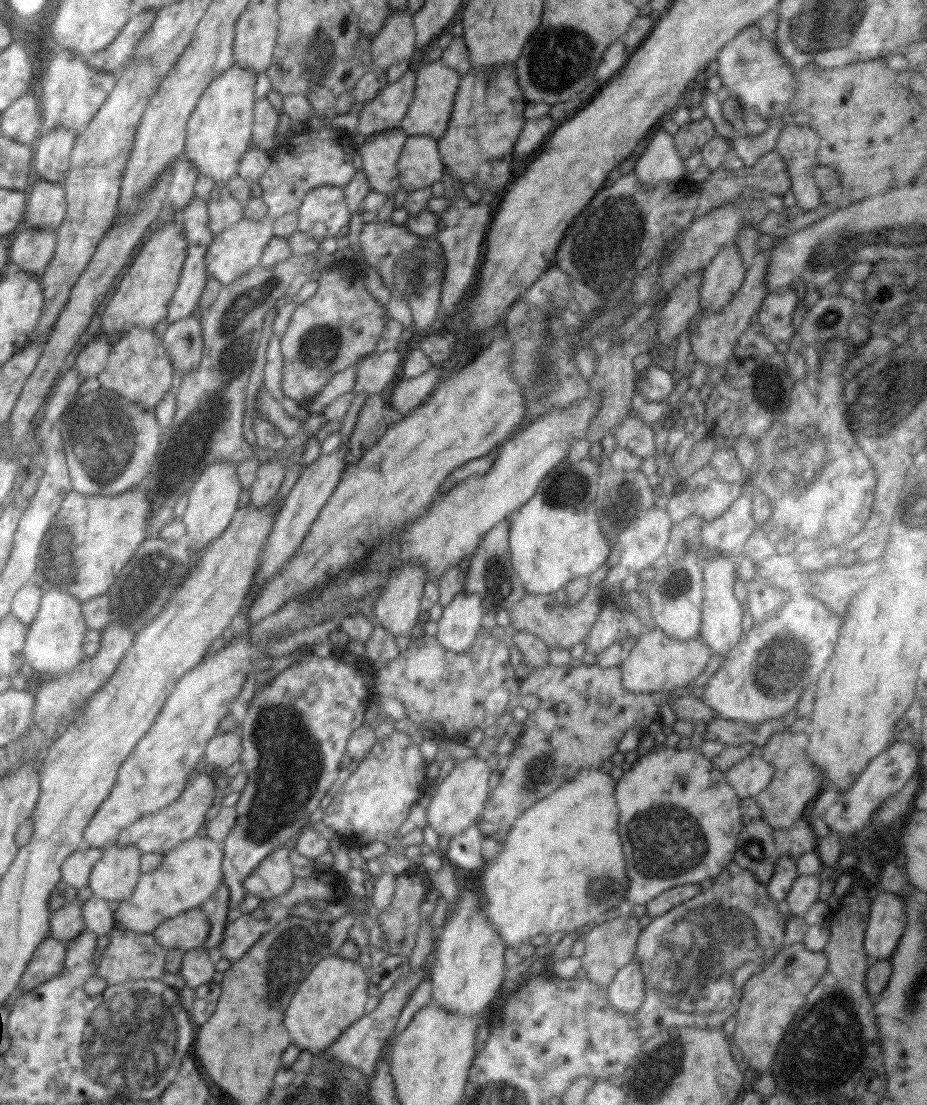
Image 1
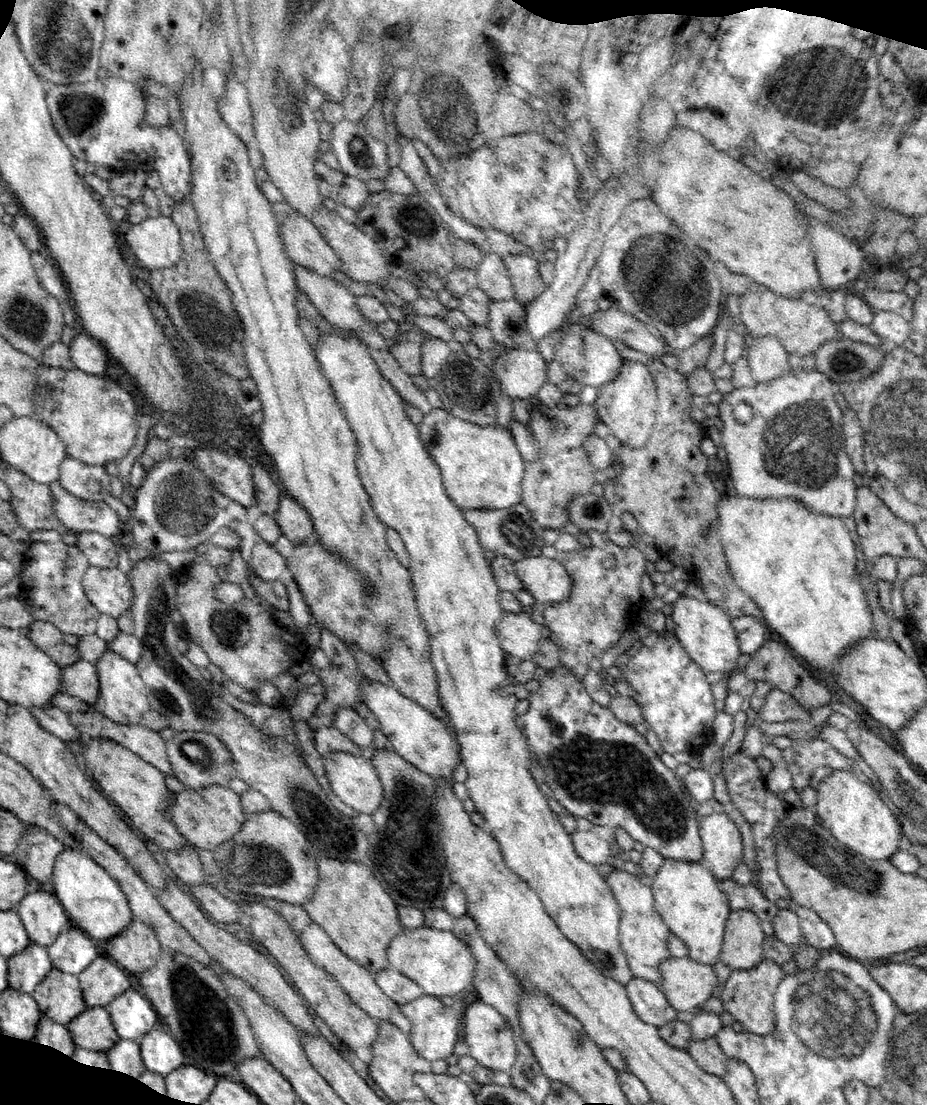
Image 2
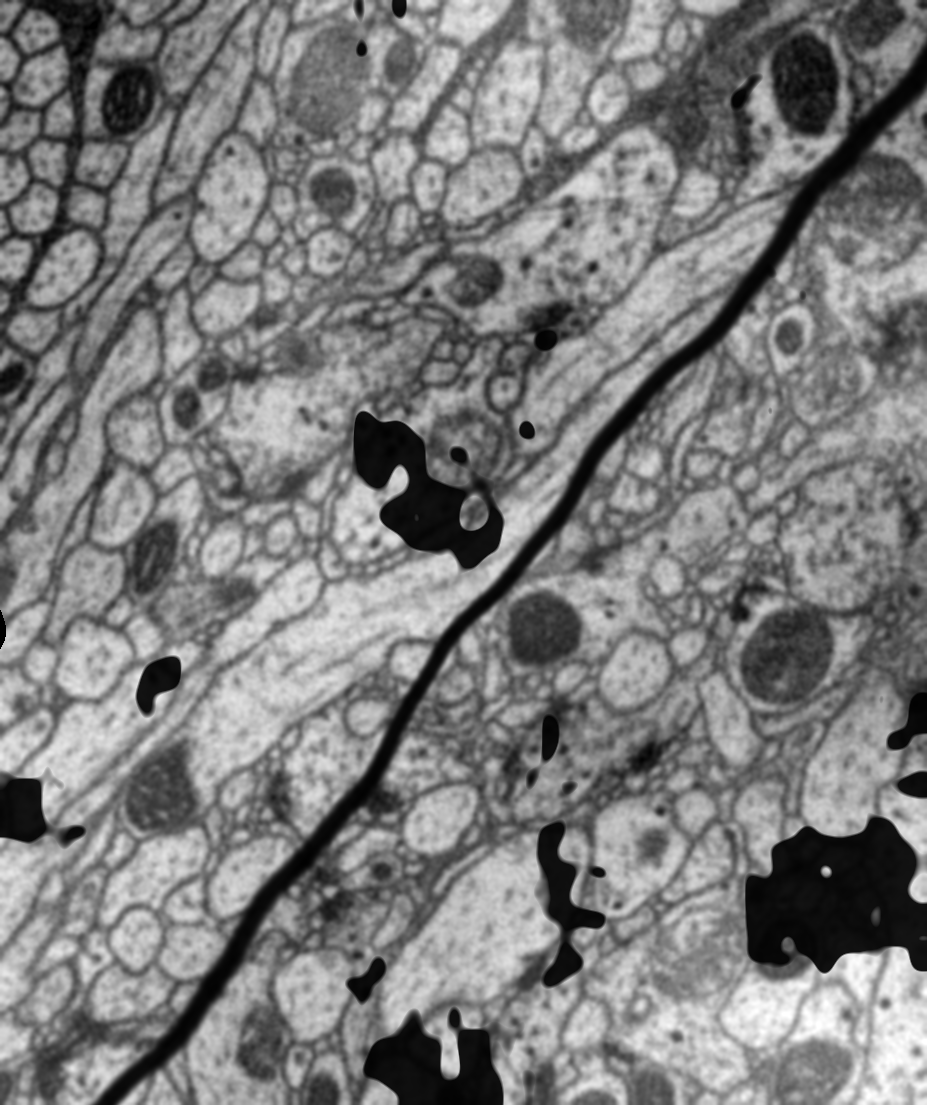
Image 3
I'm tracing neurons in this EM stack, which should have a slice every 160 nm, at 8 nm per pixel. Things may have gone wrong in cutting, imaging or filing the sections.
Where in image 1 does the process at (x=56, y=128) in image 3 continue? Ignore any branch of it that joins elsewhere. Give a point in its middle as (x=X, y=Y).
(x=20, y=122)

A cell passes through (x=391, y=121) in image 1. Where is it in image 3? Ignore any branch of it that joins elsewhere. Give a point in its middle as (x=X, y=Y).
(x=397, y=156)

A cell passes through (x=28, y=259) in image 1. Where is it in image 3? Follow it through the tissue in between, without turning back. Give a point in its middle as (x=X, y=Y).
(x=86, y=207)

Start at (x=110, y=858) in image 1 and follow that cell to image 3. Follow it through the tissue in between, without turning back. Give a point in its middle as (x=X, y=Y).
(x=135, y=942)

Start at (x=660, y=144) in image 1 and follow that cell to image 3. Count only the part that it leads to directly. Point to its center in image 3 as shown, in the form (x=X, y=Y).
(x=699, y=189)

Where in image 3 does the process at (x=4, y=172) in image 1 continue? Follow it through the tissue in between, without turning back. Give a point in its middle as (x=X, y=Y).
(x=47, y=159)

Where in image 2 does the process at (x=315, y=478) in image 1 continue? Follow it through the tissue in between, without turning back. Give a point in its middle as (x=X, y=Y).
(x=416, y=733)

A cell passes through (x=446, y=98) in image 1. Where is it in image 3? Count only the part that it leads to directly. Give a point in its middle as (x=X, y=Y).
(x=449, y=141)

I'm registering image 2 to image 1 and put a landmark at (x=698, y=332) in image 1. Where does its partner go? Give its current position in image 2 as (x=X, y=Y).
(x=323, y=263)

